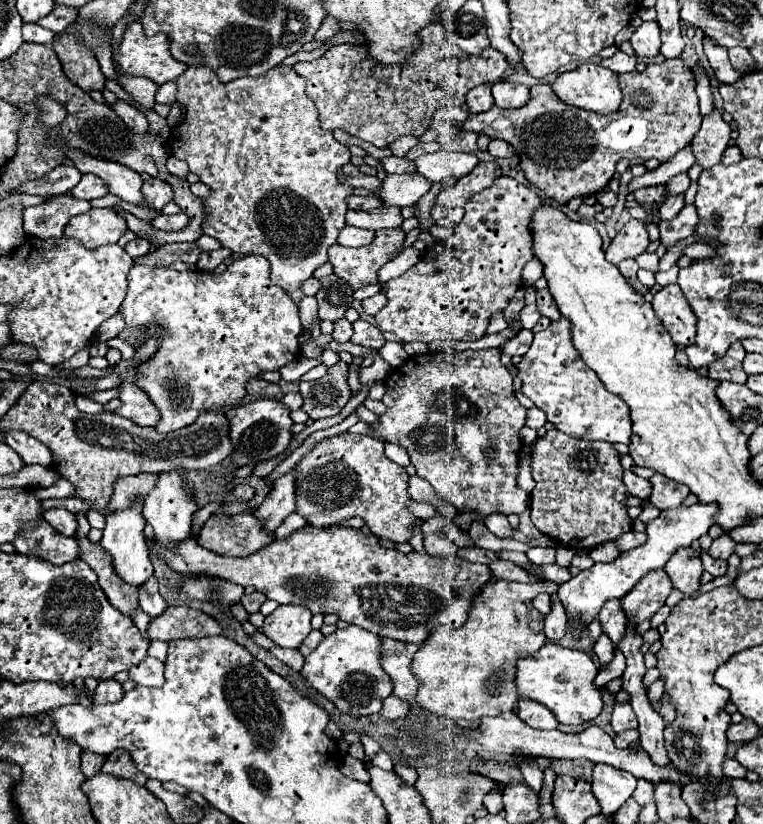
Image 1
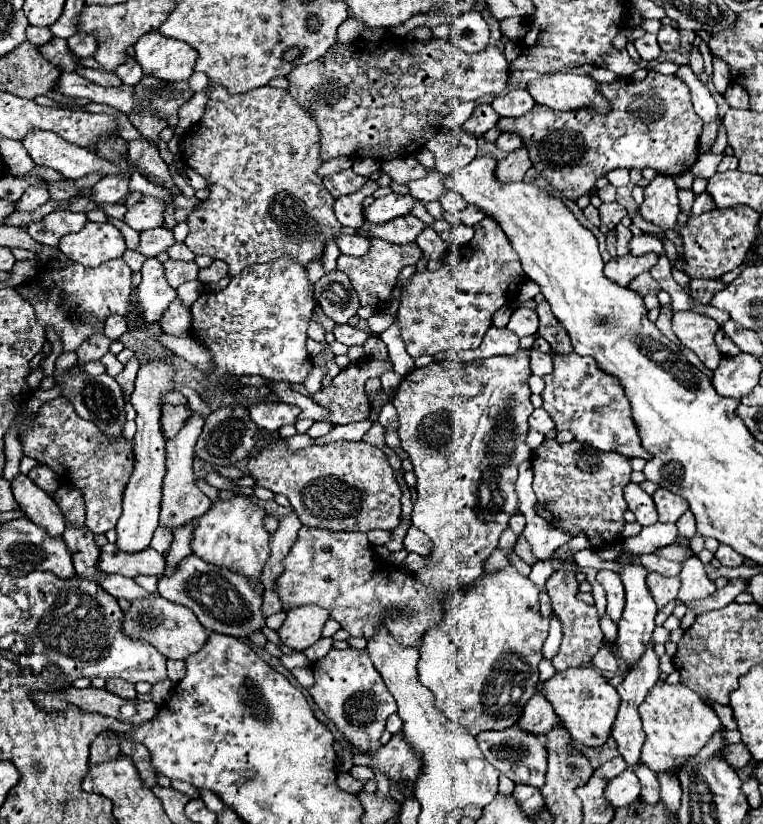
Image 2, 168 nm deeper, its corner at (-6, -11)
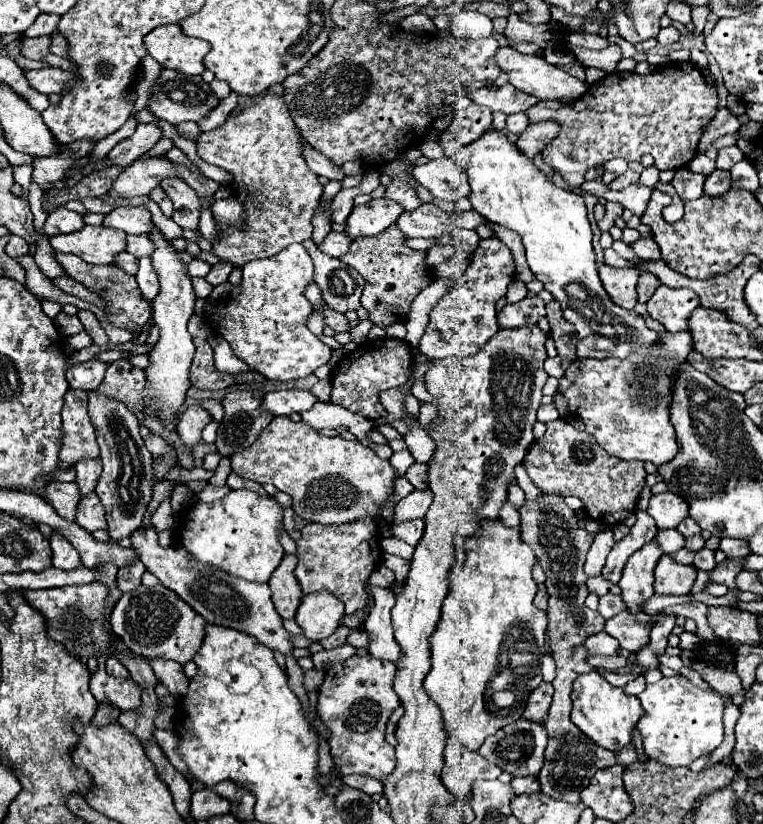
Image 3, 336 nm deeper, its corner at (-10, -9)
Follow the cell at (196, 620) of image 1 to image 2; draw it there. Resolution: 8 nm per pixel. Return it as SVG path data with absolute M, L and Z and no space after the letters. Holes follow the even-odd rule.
M160 595L130 601L130 609L124 611L124 615L122 615L122 631L130 639L150 643L166 659L186 659L186 657L190 657L192 653L202 649L202 645L206 643L206 639L212 633L212 631L206 631L198 623L196 615L188 607L182 607L174 601L160 597Z

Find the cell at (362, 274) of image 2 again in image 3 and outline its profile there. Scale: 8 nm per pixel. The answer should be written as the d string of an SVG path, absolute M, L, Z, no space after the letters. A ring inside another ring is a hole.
M392 225L380 235L360 237L350 245L350 251L340 257L348 267L354 267L366 281L362 291L362 307L366 307L370 321L378 327L388 327L392 323L400 323L408 311L414 297L430 283L432 271L426 267L424 257L426 251L414 251L404 245L404 235L398 233L398 227Z

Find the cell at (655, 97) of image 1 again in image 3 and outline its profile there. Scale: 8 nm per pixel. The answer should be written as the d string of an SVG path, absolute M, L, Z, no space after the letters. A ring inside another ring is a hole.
M670 61L650 75L608 73L590 85L578 101L566 105L540 101L530 107L526 115L530 123L554 121L560 125L558 137L544 149L542 159L550 163L570 187L580 187L590 167L600 167L614 157L640 161L644 155L652 155L660 171L688 167L696 157L700 133L716 115L716 107L716 89L712 91L708 87L702 69L692 61Z

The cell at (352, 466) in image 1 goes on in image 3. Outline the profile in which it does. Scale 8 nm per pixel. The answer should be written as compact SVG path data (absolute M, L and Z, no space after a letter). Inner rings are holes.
M274 417L254 445L234 453L232 471L256 483L272 483L292 497L296 515L322 525L352 523L364 517L376 519L384 503L394 495L396 481L390 461L380 459L366 445L318 435L310 425L294 423L288 417Z

